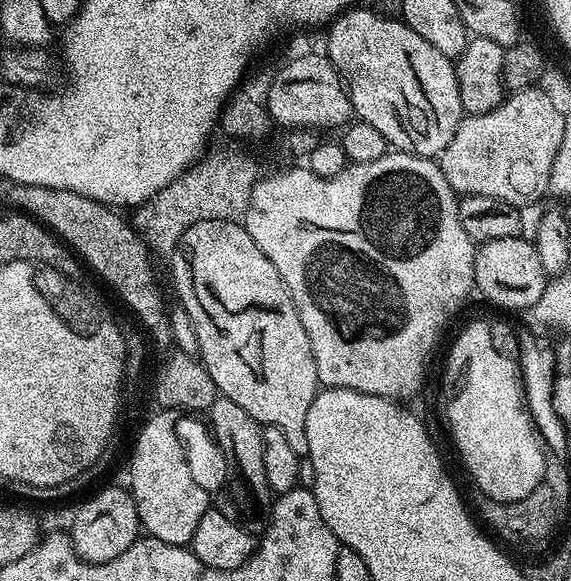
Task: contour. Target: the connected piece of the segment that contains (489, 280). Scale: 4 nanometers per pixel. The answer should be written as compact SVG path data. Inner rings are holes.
M525 236L484 241L474 250L474 289L502 309L530 310L544 295L547 280L535 242Z

